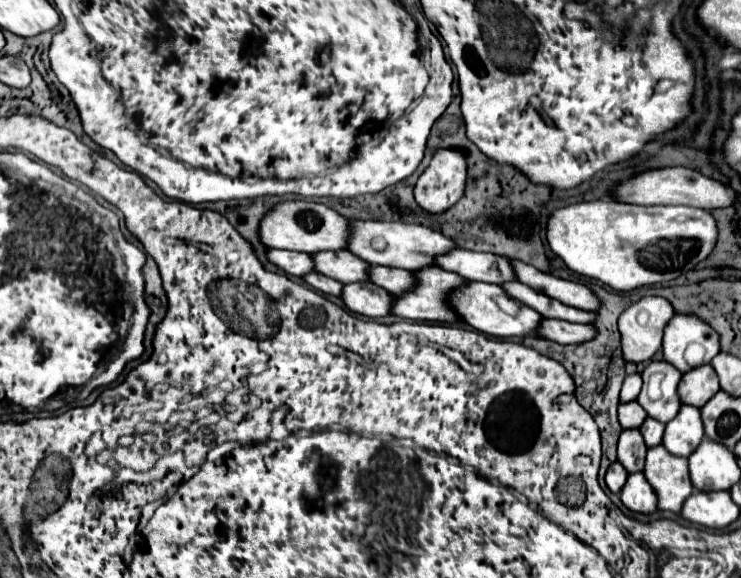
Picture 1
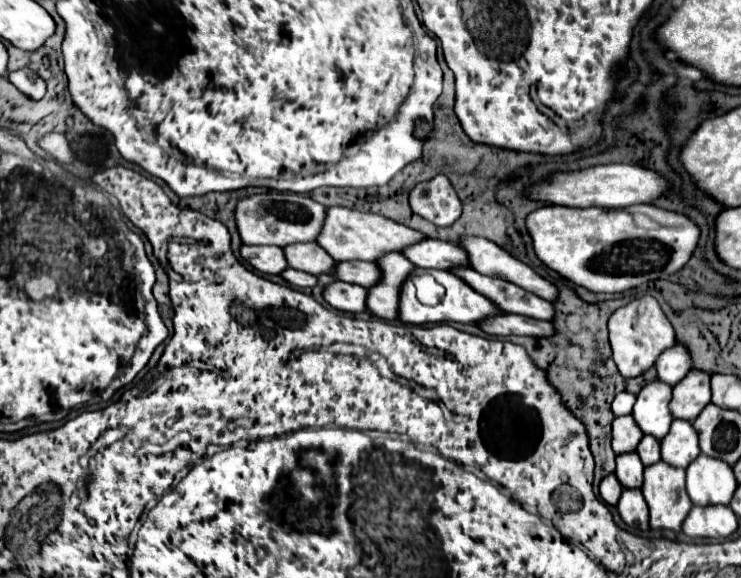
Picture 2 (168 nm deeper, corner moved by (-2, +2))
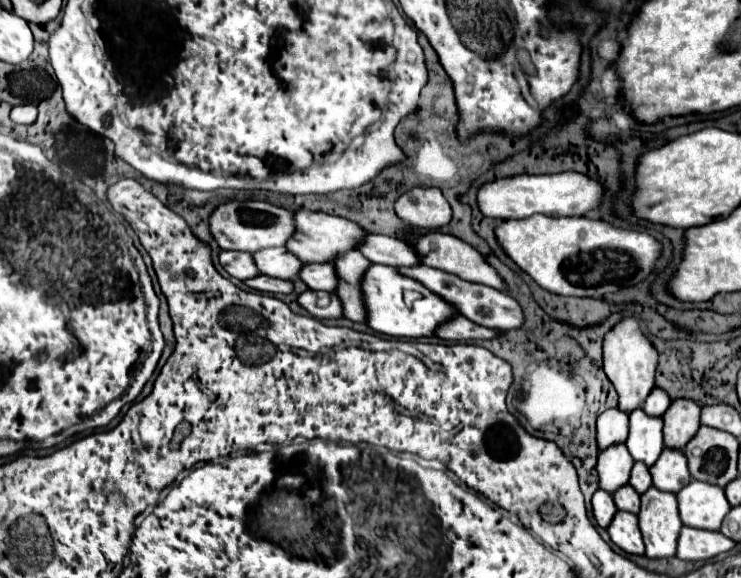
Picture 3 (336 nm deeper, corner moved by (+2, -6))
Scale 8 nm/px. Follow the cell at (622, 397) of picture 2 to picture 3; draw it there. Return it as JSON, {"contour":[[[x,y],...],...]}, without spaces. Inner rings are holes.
{"contour":[[[608,408],[598,416],[596,424],[596,444],[598,452],[614,444],[622,444],[628,438],[628,414],[618,408]]]}

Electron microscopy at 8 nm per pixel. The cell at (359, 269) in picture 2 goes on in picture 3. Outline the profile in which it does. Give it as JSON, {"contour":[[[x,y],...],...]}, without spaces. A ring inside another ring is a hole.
{"contour":[[[304,264],[300,270],[300,280],[310,290],[332,292],[336,288],[336,270],[332,264]]]}

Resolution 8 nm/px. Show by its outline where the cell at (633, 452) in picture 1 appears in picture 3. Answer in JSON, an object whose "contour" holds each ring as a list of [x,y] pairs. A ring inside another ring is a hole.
{"contour":[[[626,484],[626,486],[622,486],[622,488],[614,494],[614,504],[616,504],[616,508],[622,510],[622,512],[638,514],[638,510],[640,510],[640,496],[636,494],[636,490],[634,490],[630,484]]]}

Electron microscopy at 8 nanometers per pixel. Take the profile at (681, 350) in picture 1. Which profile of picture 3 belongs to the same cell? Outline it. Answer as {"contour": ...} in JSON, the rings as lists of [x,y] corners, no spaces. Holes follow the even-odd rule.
{"contour":[[[654,388],[650,392],[650,396],[646,398],[646,404],[644,404],[644,412],[648,412],[648,416],[664,416],[664,412],[668,410],[670,406],[670,398],[666,392],[662,392],[660,388]]]}

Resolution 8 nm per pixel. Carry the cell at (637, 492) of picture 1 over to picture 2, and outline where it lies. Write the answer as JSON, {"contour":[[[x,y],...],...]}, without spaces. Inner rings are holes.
{"contour":[[[640,488],[622,490],[620,502],[618,502],[618,512],[628,526],[648,530],[648,506],[646,506],[646,500],[644,500]]]}

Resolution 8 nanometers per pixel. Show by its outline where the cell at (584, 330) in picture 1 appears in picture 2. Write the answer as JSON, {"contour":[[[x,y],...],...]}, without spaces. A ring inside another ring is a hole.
{"contour":[[[502,314],[494,316],[492,320],[484,320],[478,324],[486,334],[490,336],[552,336],[552,322],[536,320],[536,318],[524,318],[520,314]]]}

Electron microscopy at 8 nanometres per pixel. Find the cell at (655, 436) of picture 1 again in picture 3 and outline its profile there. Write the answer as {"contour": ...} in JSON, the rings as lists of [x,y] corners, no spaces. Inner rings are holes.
{"contour":[[[634,464],[632,468],[632,476],[630,476],[630,484],[632,488],[636,488],[638,494],[646,492],[650,486],[652,486],[652,478],[650,478],[650,472],[644,464]]]}

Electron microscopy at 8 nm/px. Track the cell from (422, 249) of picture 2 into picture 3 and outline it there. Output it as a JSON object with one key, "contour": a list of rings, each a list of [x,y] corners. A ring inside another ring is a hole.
{"contour":[[[368,234],[364,236],[364,244],[360,244],[358,252],[362,252],[362,256],[372,260],[374,264],[386,264],[392,268],[420,264],[416,252],[412,252],[412,248],[404,240],[394,236]]]}

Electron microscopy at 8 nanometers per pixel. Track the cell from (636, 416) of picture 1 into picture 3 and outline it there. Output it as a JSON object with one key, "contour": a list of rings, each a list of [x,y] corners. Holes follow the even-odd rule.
{"contour":[[[618,444],[618,446],[612,446],[604,452],[600,452],[598,462],[596,462],[600,490],[614,494],[618,488],[628,484],[632,464],[634,464],[632,456],[628,454],[624,444]]]}

